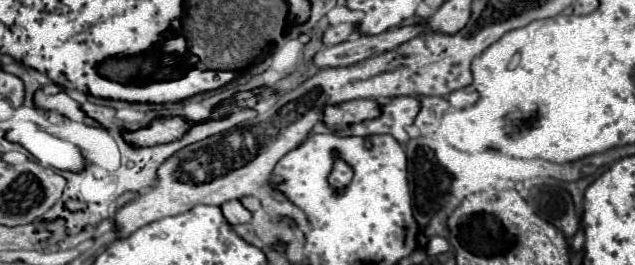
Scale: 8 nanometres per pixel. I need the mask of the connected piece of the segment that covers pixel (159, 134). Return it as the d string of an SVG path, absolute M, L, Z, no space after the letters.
M180 116L158 118L154 126L138 130L138 134L126 134L126 138L130 138L130 142L138 142L138 146L156 146L158 142L172 142L174 138L180 138L182 130L186 130L186 120Z

